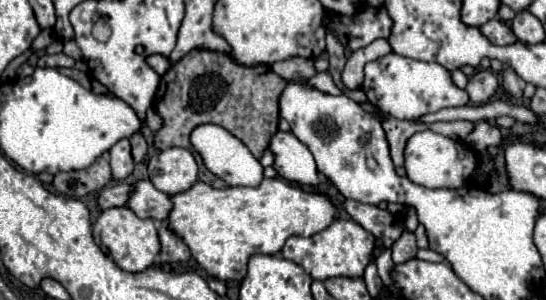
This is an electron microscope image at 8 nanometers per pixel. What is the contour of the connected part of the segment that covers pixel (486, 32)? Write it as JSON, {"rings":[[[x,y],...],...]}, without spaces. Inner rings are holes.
{"rings":[[[493,18],[493,20],[485,22],[479,30],[495,46],[507,46],[507,44],[515,44],[517,42],[517,38],[511,32],[511,28],[507,24],[503,24],[499,18]]]}

